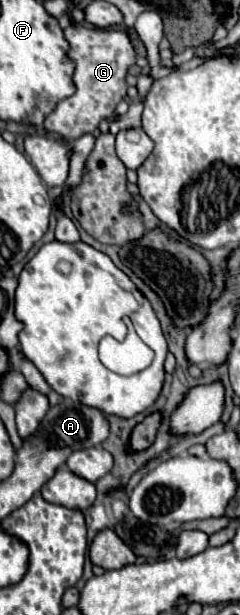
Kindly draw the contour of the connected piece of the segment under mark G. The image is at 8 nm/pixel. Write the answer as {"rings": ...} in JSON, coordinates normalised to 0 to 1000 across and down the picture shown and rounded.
{"rings":[[[350,37],[283,41],[267,60],[292,73],[283,93],[308,99],[308,154],[233,167],[233,174],[183,190],[183,210],[250,226],[317,229],[358,216],[392,216],[425,193],[475,187],[492,167],[525,158],[525,119],[567,106],[567,83],[533,50],[508,47],[408,47]]]}

